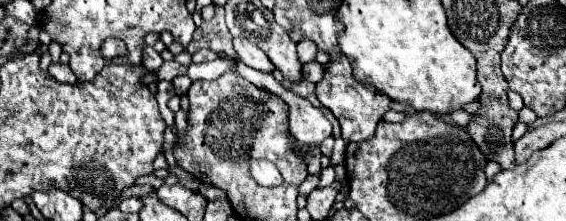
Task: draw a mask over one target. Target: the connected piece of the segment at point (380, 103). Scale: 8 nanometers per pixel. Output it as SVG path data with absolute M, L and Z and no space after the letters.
M340 55L336 61L328 61L322 81L316 83L316 97L338 119L338 123L342 127L342 139L346 143L350 143L350 141L360 143L360 141L370 139L376 131L378 121L384 117L384 113L390 109L390 103L392 103L388 97L384 97L384 93L376 93L376 89L372 89L372 85L358 83L352 77L352 67L350 67L348 57L344 57L344 55Z

